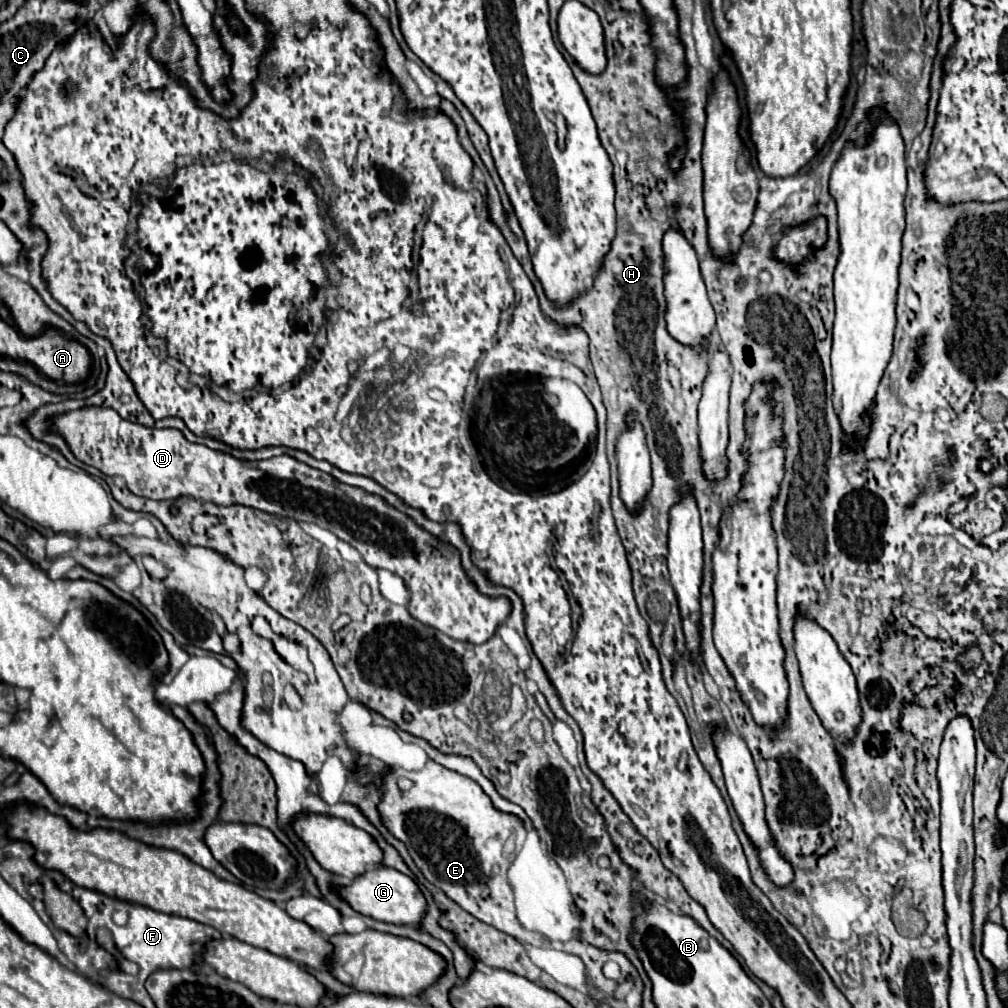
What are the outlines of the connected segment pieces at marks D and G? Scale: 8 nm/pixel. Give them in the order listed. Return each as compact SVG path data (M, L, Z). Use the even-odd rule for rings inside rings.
M84 406L56 414L50 420L50 430L68 442L80 462L98 468L106 476L122 476L128 490L136 496L150 500L192 496L216 502L218 506L252 506L282 518L312 520L354 546L366 564L398 574L410 590L408 612L422 624L454 640L482 644L510 614L510 602L506 598L488 598L474 588L460 566L456 548L424 532L414 520L390 508L378 496L346 486L292 456L282 454L270 460L240 462L230 454L214 452L202 444L190 444L180 430L150 430L102 406Z
M372 868L366 870L364 874L356 876L350 884L340 886L342 890L342 900L348 902L350 908L354 908L358 914L370 916L374 920L382 920L382 922L390 922L390 924L418 924L420 918L426 912L426 900L422 896L422 892L418 890L416 882L410 876L400 874L394 868Z

